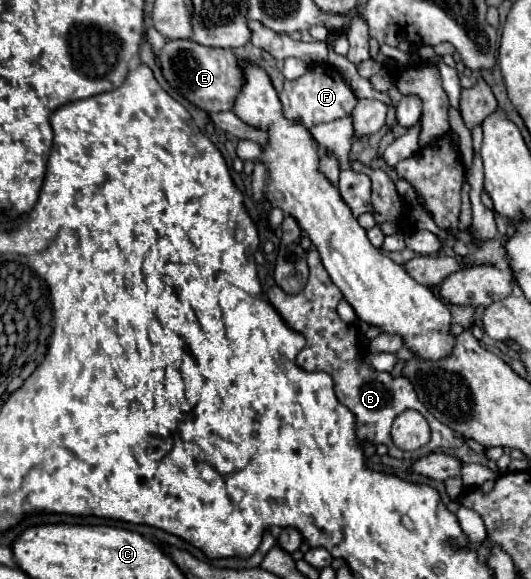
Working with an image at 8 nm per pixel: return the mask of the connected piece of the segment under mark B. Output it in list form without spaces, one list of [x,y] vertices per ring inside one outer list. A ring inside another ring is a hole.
[[[316,248],[308,250],[308,266],[310,266],[310,278],[308,278],[306,288],[300,294],[288,296],[278,286],[272,286],[266,296],[268,296],[268,302],[274,306],[274,310],[280,314],[280,318],[286,322],[286,326],[292,328],[294,332],[300,332],[306,338],[306,346],[296,356],[296,364],[302,370],[308,370],[308,372],[322,370],[332,376],[338,400],[356,418],[358,440],[372,442],[372,444],[388,444],[392,458],[406,458],[406,460],[416,460],[416,458],[422,458],[422,456],[436,452],[436,450],[462,446],[464,440],[460,436],[456,436],[448,426],[438,422],[426,410],[426,406],[422,406],[422,402],[418,402],[418,396],[416,396],[410,380],[406,380],[402,376],[392,378],[388,372],[376,372],[370,368],[370,364],[364,362],[364,354],[358,346],[358,328],[354,324],[342,322],[342,318],[338,316],[336,306],[342,300],[342,292],[330,280]],[[408,408],[418,410],[428,420],[430,430],[432,430],[430,442],[418,450],[412,450],[412,452],[396,448],[392,442],[392,436],[390,436],[390,428],[392,428],[394,418]]]

